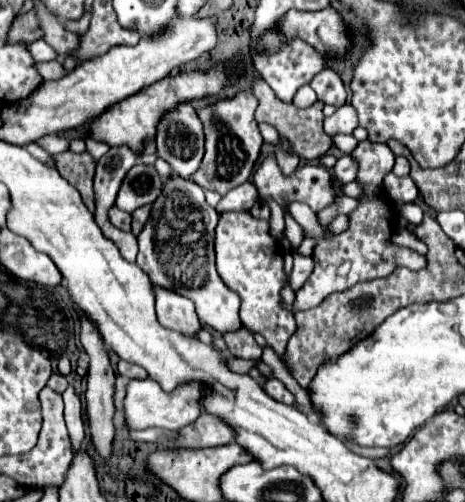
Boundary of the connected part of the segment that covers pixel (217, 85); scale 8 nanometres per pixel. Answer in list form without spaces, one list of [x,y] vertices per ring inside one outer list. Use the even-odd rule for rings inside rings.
[[[218,66],[210,72],[180,72],[180,74],[174,74],[174,76],[168,76],[152,86],[148,86],[146,90],[142,90],[140,94],[134,94],[114,106],[110,106],[102,116],[98,116],[94,122],[92,122],[92,130],[90,130],[90,136],[100,140],[100,142],[106,142],[110,146],[120,146],[120,144],[126,144],[130,146],[136,154],[142,154],[142,142],[146,138],[154,138],[156,136],[156,126],[162,118],[162,114],[170,108],[174,108],[176,104],[180,102],[188,102],[188,100],[196,100],[196,98],[204,98],[208,94],[216,94],[220,92],[228,82],[228,72]]]

